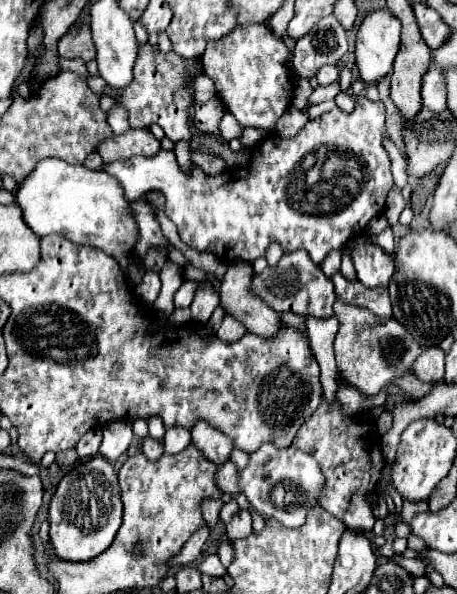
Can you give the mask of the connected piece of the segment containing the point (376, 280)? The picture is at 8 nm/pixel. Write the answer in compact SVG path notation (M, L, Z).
M355 239L349 243L351 261L357 271L357 279L365 287L389 285L391 275L395 271L393 257L385 253L379 245L369 243L367 239Z

